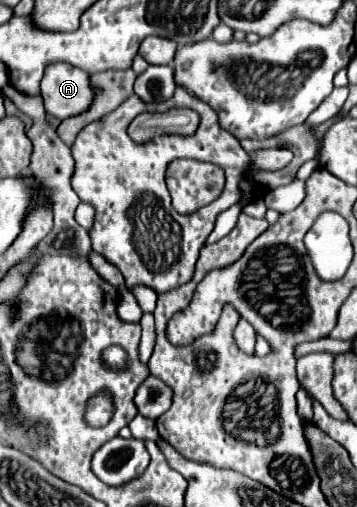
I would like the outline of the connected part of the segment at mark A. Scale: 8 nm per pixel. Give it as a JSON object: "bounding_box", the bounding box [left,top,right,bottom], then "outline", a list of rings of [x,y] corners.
{"bounding_box":[41,63,93,119],"outline":[[[51,63],[41,81],[41,95],[45,111],[57,119],[83,113],[93,101],[93,87],[89,87],[89,73],[67,63]]]}

